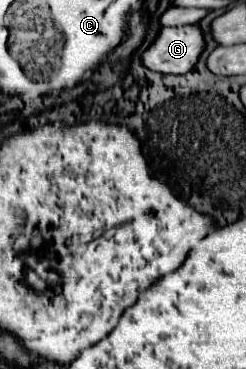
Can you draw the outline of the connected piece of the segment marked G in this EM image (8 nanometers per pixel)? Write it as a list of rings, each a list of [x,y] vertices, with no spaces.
[[[198,25],[164,27],[142,55],[142,61],[152,71],[184,75],[196,67],[204,47],[206,41]]]

